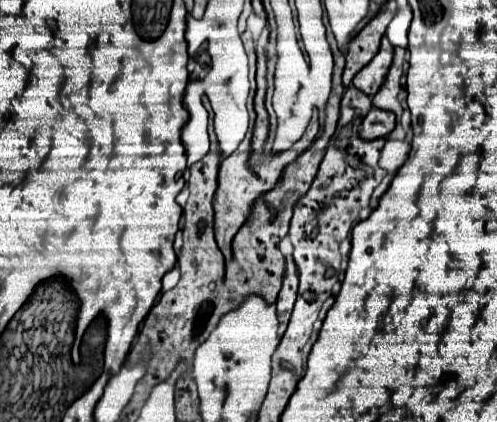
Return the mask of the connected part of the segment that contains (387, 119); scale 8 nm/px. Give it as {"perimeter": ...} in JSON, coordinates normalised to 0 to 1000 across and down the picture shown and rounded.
{"perimeter":[[[746,258],[746,268],[730,282],[722,301],[722,325],[734,334],[779,325],[795,306],[795,273],[787,263],[767,263],[767,258]]]}

